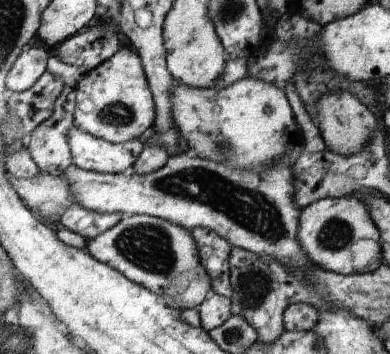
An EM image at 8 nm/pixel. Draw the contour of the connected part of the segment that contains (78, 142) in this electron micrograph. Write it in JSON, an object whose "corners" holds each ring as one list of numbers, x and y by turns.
{"corners":[[76,124,69,131,69,146,73,152,73,165,114,175,133,166,145,150,140,139,113,144,81,130]]}

